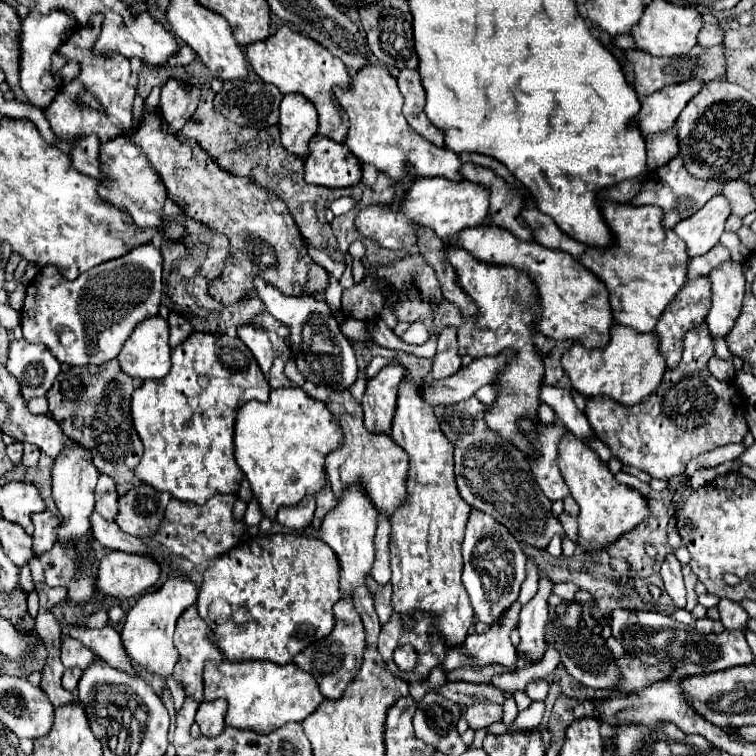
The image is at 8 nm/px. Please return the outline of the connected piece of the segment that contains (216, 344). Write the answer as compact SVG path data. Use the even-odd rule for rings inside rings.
M193 331L187 341L177 345L171 353L173 367L163 379L147 379L131 395L131 419L139 439L143 441L143 457L135 467L135 477L157 491L169 491L175 499L203 505L217 493L237 493L243 471L233 457L233 423L241 403L251 399L267 401L269 385L263 377L255 357L239 337L225 333Z

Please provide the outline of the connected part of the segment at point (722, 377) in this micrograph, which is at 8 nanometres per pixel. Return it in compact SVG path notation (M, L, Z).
M711 357L709 361L709 371L713 377L717 377L719 381L733 381L735 379L735 369L731 361L723 361L719 357Z

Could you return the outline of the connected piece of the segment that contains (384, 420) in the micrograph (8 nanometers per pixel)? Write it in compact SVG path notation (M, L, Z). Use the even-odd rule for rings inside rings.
M391 363L383 367L375 377L367 379L367 389L361 399L365 427L371 433L389 433L391 417L395 413L399 385L405 379L407 369Z

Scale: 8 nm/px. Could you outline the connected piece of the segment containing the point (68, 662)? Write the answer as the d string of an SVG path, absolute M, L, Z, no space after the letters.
M71 637L63 641L61 651L63 651L63 665L65 665L65 669L71 669L71 667L87 669L91 663L97 661L97 655L91 649L87 649L85 645L79 645L79 641L75 641Z

